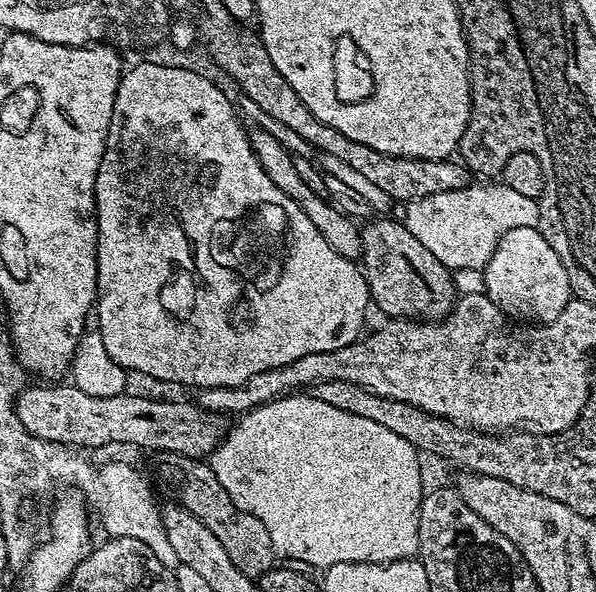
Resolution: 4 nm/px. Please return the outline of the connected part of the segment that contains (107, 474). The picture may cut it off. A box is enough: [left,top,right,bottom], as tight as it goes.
[101,461,178,567]

